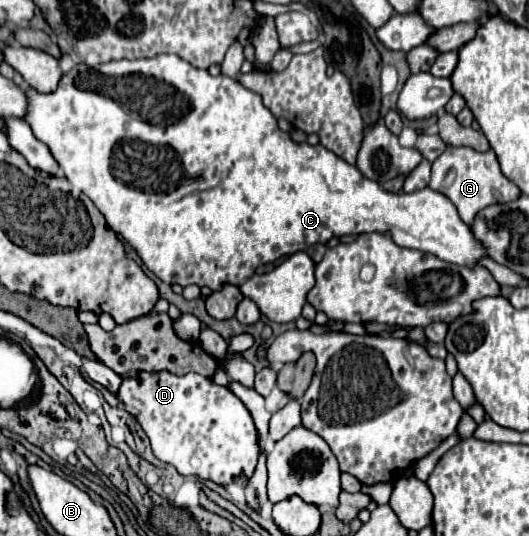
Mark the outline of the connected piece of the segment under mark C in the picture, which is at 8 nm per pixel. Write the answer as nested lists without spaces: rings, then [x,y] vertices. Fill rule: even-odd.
[[[157,55],[151,59],[119,59],[119,61],[109,61],[101,63],[95,67],[89,65],[75,65],[63,79],[59,81],[59,89],[51,95],[41,95],[35,93],[31,87],[27,87],[27,97],[31,101],[31,109],[25,117],[25,121],[31,125],[35,137],[43,141],[55,161],[59,163],[65,179],[79,191],[83,191],[95,207],[105,215],[107,225],[121,235],[125,241],[131,243],[131,247],[137,251],[137,255],[143,259],[145,267],[155,273],[161,281],[173,285],[179,283],[181,287],[185,285],[207,285],[209,289],[217,291],[223,287],[223,283],[231,285],[241,285],[247,277],[253,275],[253,271],[259,265],[273,263],[281,257],[289,257],[297,251],[307,251],[315,243],[327,243],[331,237],[341,237],[341,235],[359,235],[359,233],[391,233],[391,239],[401,245],[401,247],[413,247],[413,249],[423,249],[427,253],[437,255],[443,261],[455,263],[455,265],[477,265],[477,259],[483,257],[483,249],[475,245],[475,237],[471,237],[469,225],[465,225],[451,201],[443,197],[441,193],[435,193],[433,189],[419,189],[413,193],[391,193],[379,187],[377,181],[363,177],[363,173],[355,167],[345,163],[341,157],[335,153],[327,151],[323,145],[309,145],[309,143],[295,143],[291,141],[289,133],[281,131],[277,127],[277,119],[271,115],[271,111],[263,105],[261,97],[249,89],[245,89],[239,81],[217,75],[211,77],[209,71],[205,69],[195,69],[191,63],[181,59],[179,55]],[[177,103],[187,105],[187,113],[183,113],[177,119]]]

